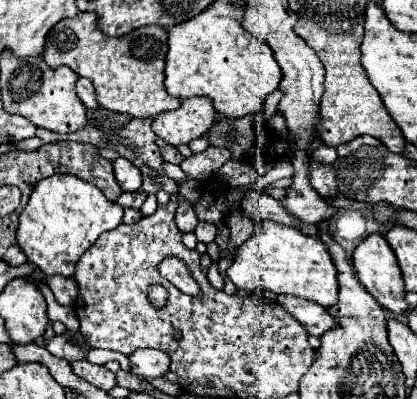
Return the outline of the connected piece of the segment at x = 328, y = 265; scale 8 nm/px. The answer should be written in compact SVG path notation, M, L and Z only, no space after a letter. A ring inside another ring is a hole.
M260 220L254 224L254 232L236 250L234 262L226 274L236 288L244 290L270 290L274 294L290 294L318 302L324 308L336 304L338 300L338 272L326 246L318 238L302 234L296 226L286 226L272 220Z

